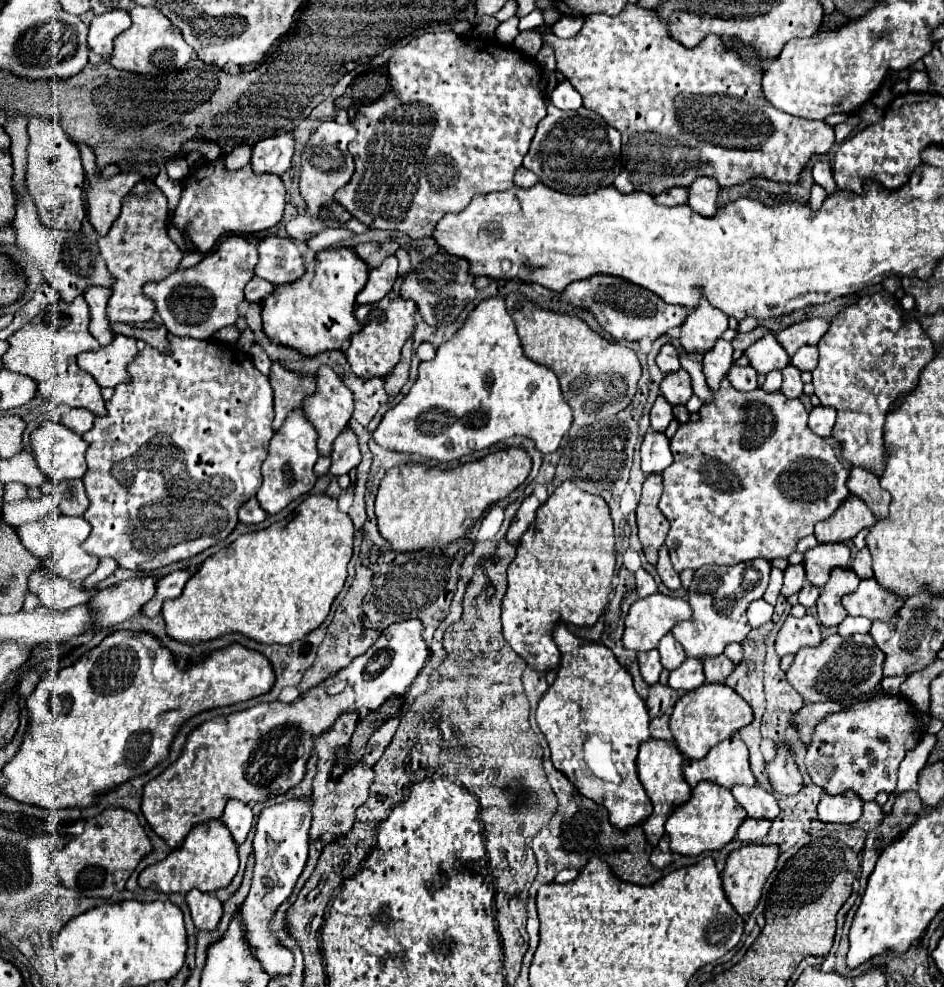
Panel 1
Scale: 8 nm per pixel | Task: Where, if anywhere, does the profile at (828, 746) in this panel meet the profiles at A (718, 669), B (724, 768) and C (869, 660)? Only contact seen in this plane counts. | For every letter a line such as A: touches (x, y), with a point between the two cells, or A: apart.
A: apart
B: apart
C: touches (859, 700)

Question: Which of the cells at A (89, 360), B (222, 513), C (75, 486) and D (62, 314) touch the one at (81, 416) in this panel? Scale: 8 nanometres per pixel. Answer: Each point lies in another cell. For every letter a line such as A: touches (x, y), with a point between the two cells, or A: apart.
A: apart
B: touches (91, 427)
C: apart
D: touches (84, 408)

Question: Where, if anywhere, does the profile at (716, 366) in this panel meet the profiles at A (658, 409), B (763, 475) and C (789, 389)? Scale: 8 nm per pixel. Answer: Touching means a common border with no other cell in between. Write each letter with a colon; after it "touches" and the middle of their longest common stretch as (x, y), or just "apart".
A: apart
B: touches (719, 384)
C: apart

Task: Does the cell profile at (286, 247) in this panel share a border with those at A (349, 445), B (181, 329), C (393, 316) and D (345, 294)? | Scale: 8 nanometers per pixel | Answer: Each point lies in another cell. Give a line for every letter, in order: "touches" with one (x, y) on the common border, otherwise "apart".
A: apart
B: touches (257, 258)
C: apart
D: touches (295, 279)

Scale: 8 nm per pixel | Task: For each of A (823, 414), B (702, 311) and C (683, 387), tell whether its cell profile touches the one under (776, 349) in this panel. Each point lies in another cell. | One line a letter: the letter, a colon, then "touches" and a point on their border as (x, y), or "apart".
A: apart
B: apart
C: apart

